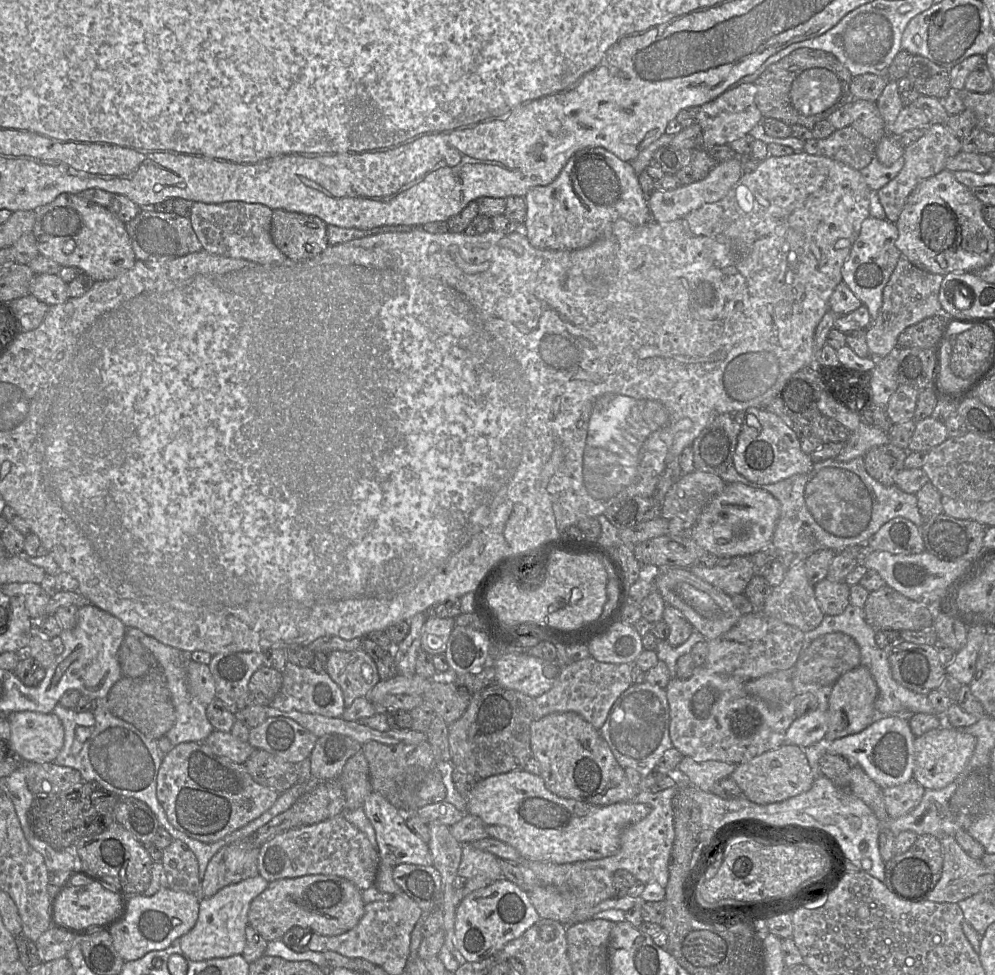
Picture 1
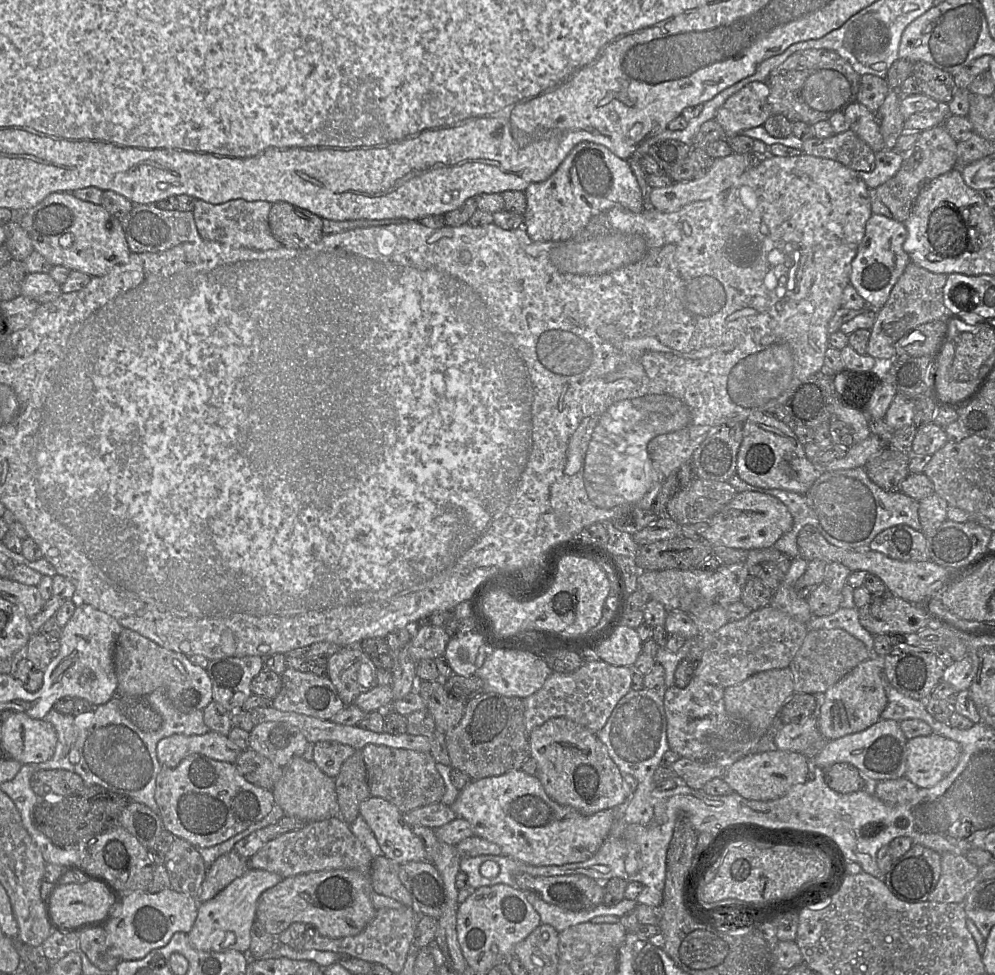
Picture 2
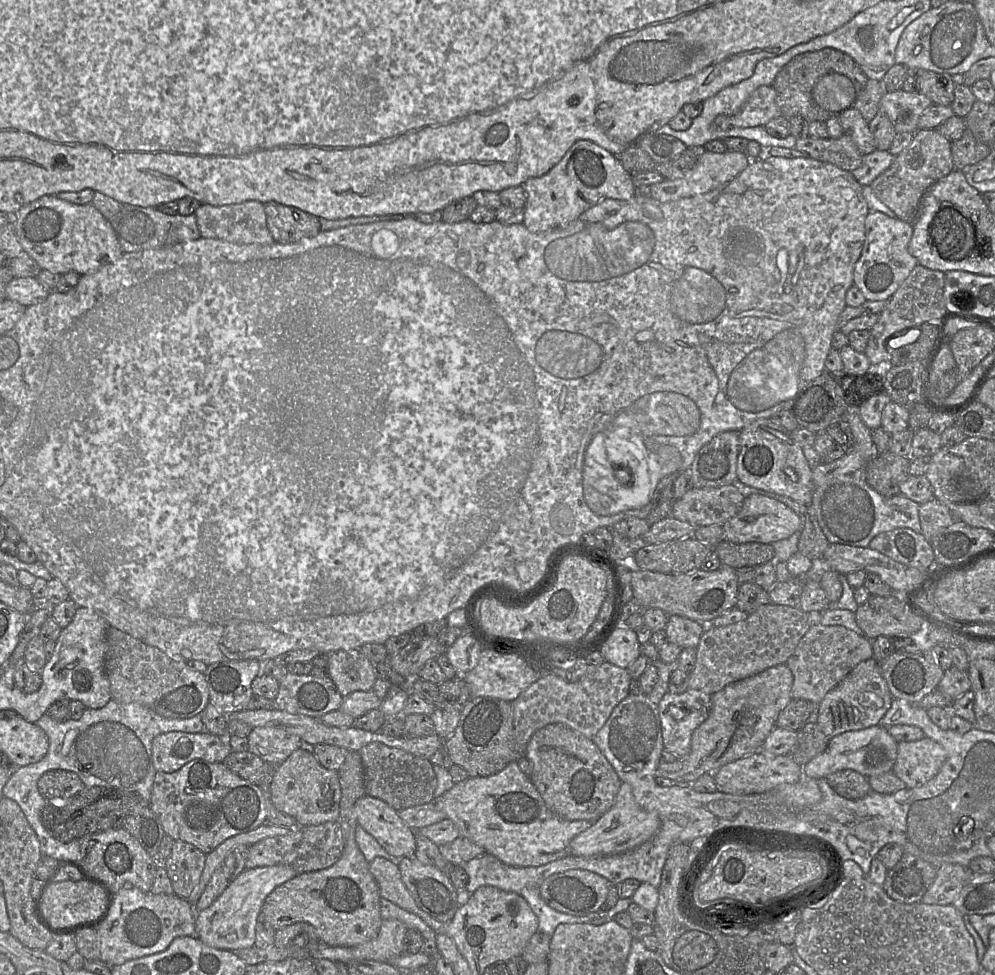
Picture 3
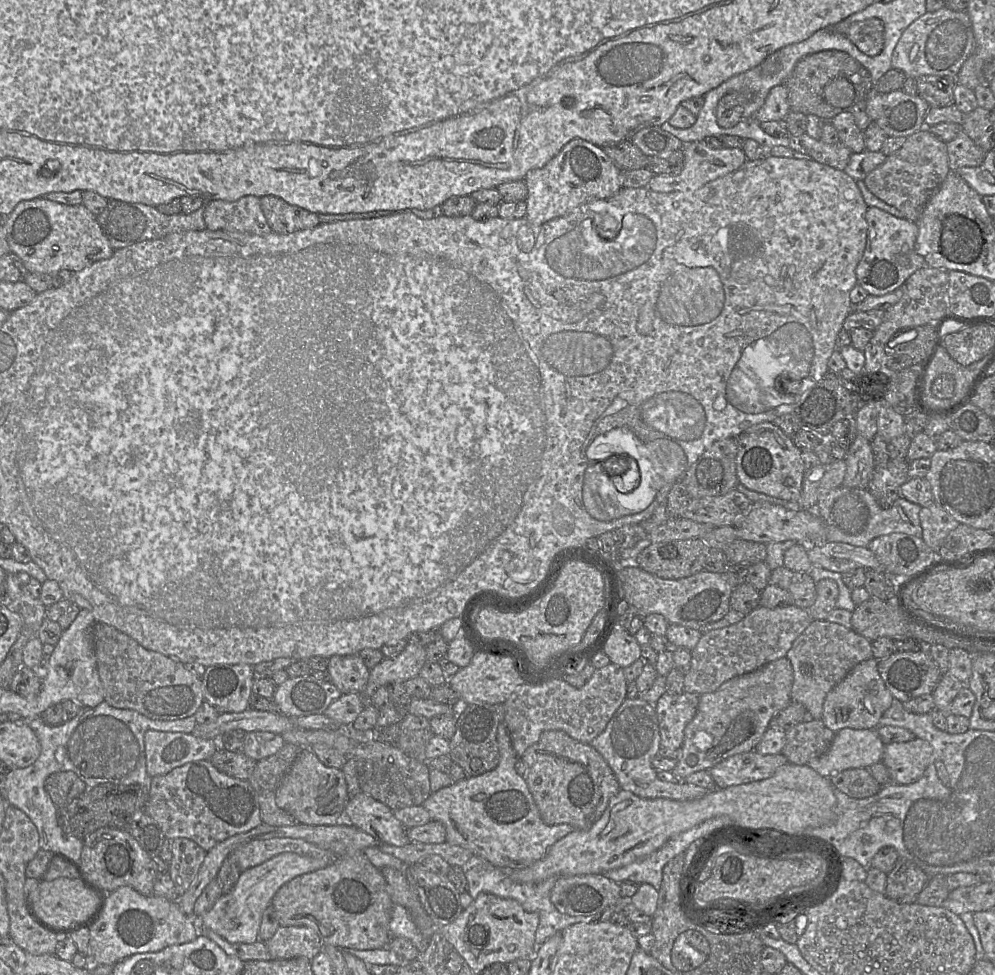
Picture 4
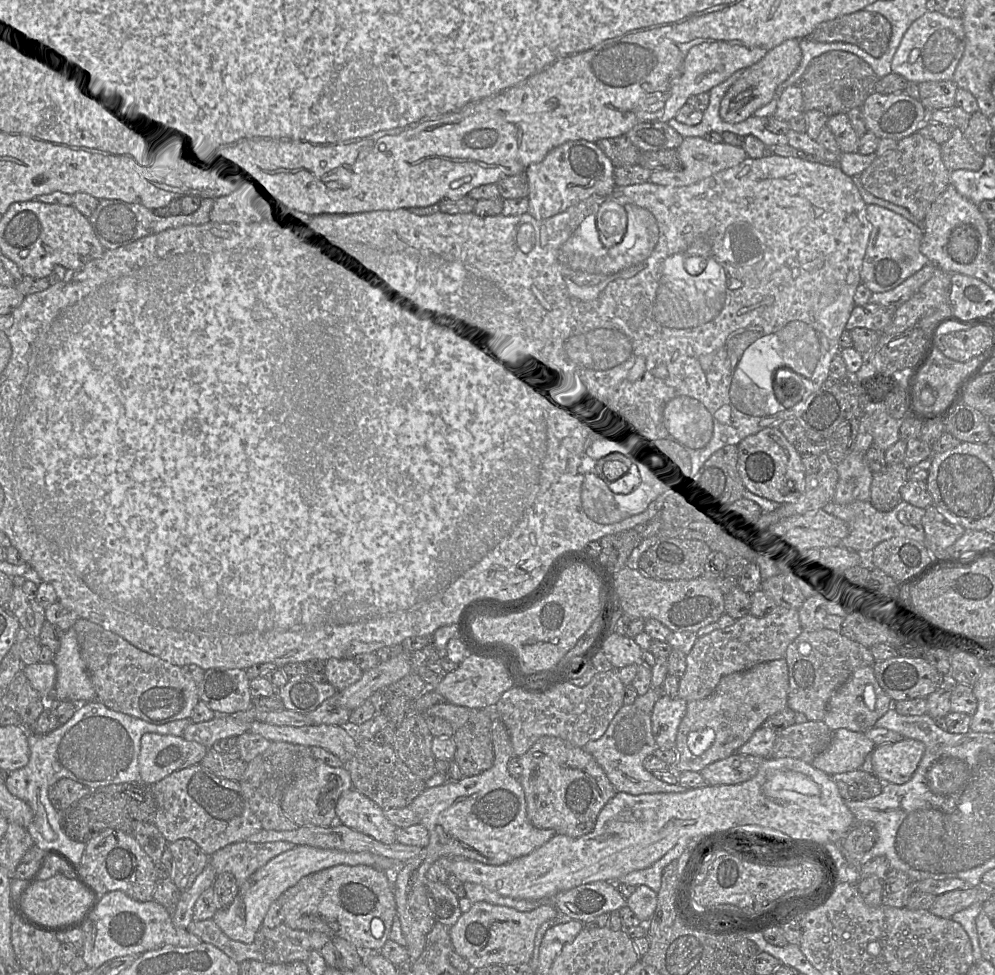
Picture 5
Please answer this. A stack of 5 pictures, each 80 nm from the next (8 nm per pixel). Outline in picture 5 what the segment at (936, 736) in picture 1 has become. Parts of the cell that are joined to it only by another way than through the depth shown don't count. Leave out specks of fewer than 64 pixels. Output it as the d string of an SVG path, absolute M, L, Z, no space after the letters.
M909 738L876 746L871 753L873 774L883 783L905 784L916 771L924 752L924 743Z

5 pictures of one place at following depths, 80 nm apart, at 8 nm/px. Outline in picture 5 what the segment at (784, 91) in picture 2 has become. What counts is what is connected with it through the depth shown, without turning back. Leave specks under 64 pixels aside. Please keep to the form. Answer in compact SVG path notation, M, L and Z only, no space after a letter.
M832 50L815 57L795 85L803 96L803 110L816 110L826 116L848 113L855 107L862 107L865 100L875 92L880 78L872 67L859 56L847 51Z

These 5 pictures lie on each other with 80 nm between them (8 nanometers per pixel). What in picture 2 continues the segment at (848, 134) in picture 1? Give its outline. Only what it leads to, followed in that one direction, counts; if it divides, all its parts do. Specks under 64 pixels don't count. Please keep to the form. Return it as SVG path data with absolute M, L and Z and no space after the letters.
M850 129L827 138L804 140L801 150L807 155L835 160L854 171L874 169L875 152Z

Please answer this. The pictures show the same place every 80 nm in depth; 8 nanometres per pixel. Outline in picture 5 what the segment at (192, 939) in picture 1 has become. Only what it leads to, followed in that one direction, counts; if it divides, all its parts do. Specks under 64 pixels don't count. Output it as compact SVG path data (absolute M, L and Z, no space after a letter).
M296 845L283 852L259 868L243 885L233 902L226 908L218 909L213 921L223 933L234 941L245 944L254 942L255 935L262 926L270 905L303 877L336 865L367 865L384 872L395 872L403 863L371 852L345 852L335 849Z

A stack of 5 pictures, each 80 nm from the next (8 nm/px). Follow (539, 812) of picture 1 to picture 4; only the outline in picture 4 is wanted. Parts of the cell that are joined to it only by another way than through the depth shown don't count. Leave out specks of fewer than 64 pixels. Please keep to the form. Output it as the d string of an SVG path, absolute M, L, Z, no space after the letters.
M503 721L497 729L499 763L493 770L454 782L431 793L422 804L433 821L441 822L446 830L446 842L469 850L475 858L483 859L500 869L522 869L540 860L558 840L575 829L568 824L549 826L541 820L537 806L522 776L515 771L517 755L512 747L508 728Z

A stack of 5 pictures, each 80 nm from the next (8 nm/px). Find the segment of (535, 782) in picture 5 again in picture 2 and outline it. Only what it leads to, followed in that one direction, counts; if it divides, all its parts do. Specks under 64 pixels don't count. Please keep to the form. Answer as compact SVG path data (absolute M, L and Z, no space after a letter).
M565 717L551 718L529 735L530 757L537 763L536 777L556 803L583 815L621 808L630 796L623 787L623 775L610 758L597 733Z

